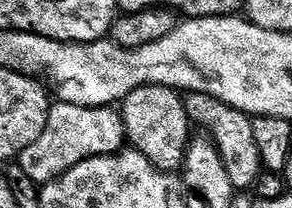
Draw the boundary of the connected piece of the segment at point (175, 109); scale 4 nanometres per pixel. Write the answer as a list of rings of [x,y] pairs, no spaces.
[[[161,86],[136,88],[120,103],[119,113],[125,125],[128,145],[132,149],[147,156],[157,170],[165,173],[174,173],[182,167],[191,140],[191,121],[186,103],[178,91]]]

